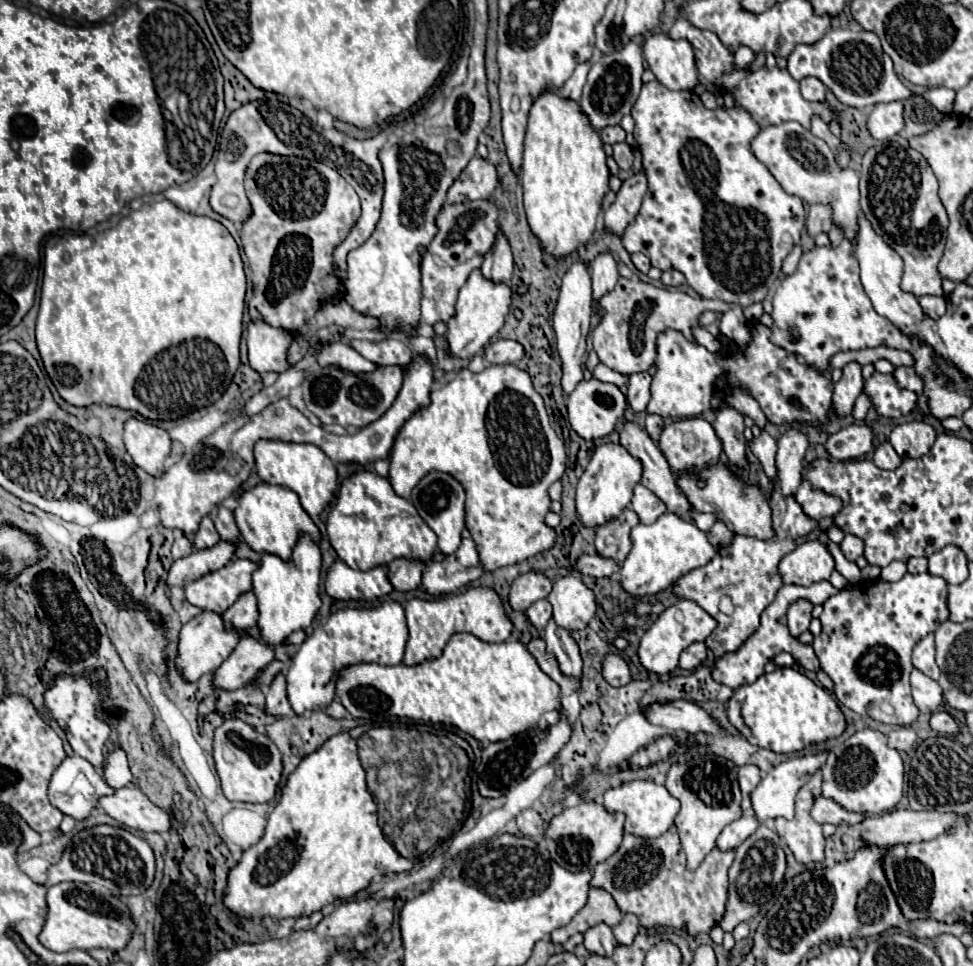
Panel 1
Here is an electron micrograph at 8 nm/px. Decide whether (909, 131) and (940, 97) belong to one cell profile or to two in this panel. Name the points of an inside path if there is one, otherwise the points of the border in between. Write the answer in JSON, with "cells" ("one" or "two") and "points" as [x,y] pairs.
{"cells":"two","points":[[922,93],[923,97],[929,100],[932,106],[935,106],[940,112],[943,112],[947,115]]}

